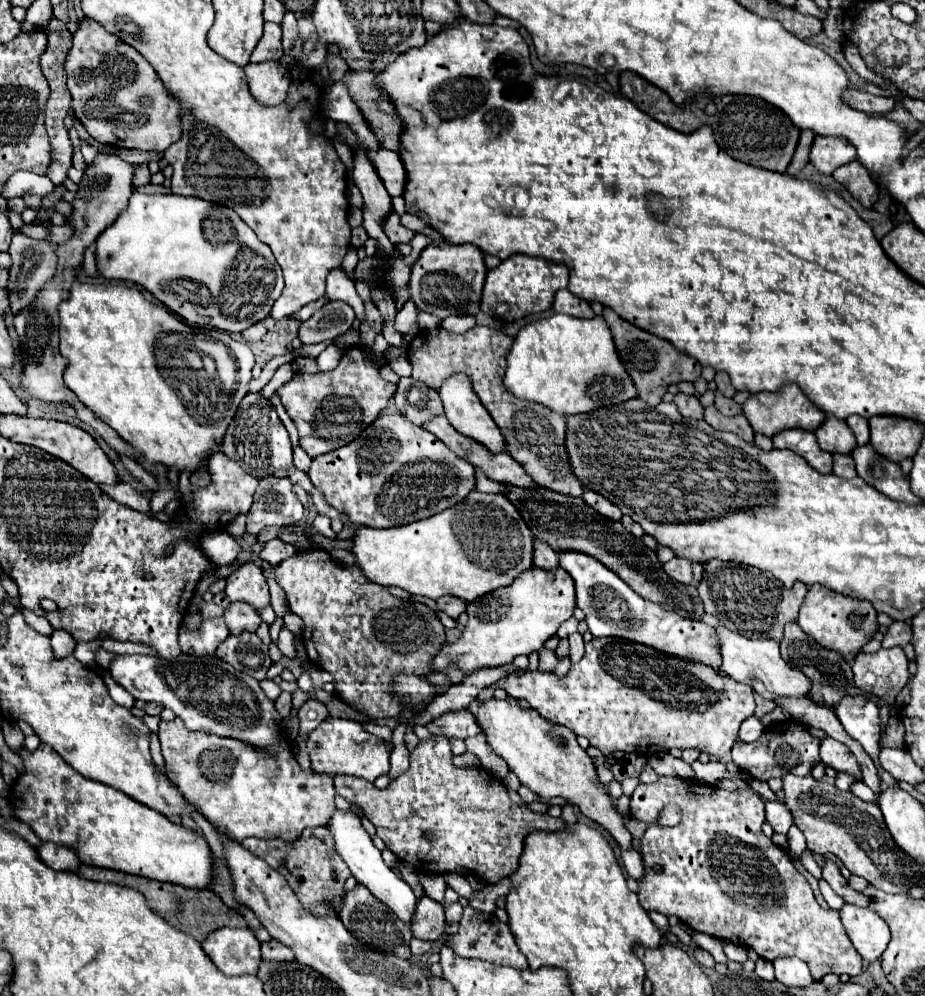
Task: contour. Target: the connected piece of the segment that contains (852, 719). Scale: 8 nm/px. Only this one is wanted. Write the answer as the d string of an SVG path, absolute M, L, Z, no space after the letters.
M844 698L836 706L836 716L850 738L854 738L874 760L880 780L885 787L899 786L891 774L879 763L880 753L880 716L878 706L874 702L866 702L860 698Z

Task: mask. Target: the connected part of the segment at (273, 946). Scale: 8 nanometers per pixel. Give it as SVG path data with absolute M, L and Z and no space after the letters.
M270 940L262 944L262 960L264 962L292 962L296 958L288 946L280 944L278 940Z

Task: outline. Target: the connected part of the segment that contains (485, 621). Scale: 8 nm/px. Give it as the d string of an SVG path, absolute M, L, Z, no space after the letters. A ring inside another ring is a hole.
M532 568L522 572L512 586L494 590L476 602L470 602L470 620L462 636L450 644L442 644L442 650L432 660L432 674L444 674L448 678L452 668L458 668L464 676L470 676L484 668L496 668L512 664L520 654L536 652L552 638L558 626L572 616L576 606L572 578L562 570L544 572L542 568ZM476 608L476 618L474 610Z

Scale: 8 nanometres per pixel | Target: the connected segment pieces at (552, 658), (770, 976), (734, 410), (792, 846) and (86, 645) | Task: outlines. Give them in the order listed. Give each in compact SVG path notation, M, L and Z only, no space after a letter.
M542 648L540 650L540 668L538 670L554 670L558 664L558 658L556 658L556 652L554 650L548 650L548 648Z
M758 958L754 972L756 972L756 976L760 976L762 980L774 980L774 966L772 966L772 962L768 962L768 960Z
M714 392L714 406L724 414L724 416L736 416L742 412L742 406L736 404L732 398L726 398L722 392Z
M792 826L790 830L788 830L788 848L792 854L796 854L796 856L802 856L804 854L804 850L806 850L806 844L804 844L804 834L796 828L796 826Z
M96 638L96 640L90 640L90 642L80 642L76 648L74 648L74 656L88 668L96 668L96 650L100 648L102 640Z

